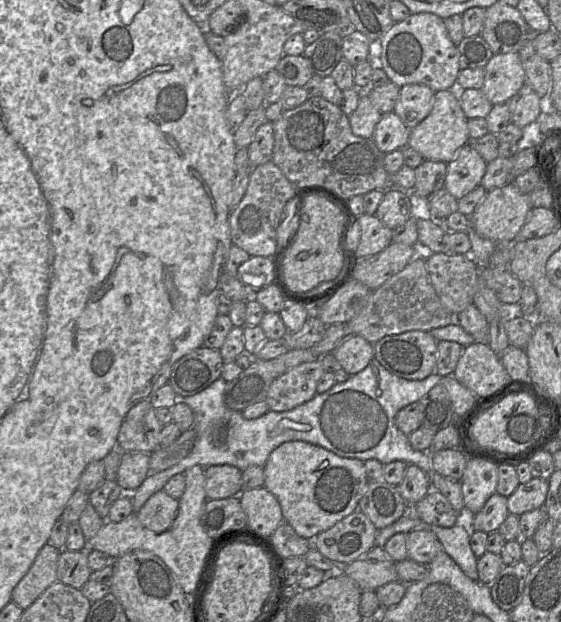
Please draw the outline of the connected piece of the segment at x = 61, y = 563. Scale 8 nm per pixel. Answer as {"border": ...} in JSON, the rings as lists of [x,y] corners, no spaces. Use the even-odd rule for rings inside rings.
{"border":[[[61,550],[58,559],[58,581],[81,589],[90,580],[91,573],[85,551]]]}

